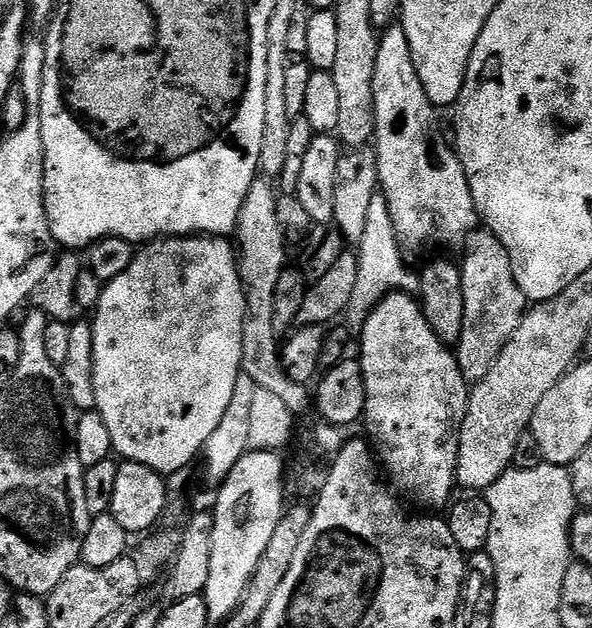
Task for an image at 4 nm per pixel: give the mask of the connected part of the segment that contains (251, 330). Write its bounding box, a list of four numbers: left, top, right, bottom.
[236,179,312,417]

